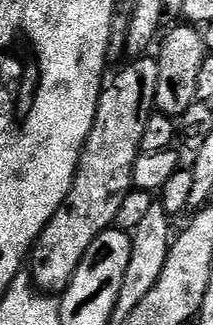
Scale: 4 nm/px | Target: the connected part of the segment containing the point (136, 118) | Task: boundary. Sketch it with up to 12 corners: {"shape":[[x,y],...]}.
{"shape":[[159,61],[99,93],[73,186],[31,247],[44,294],[71,285],[132,191]]}

